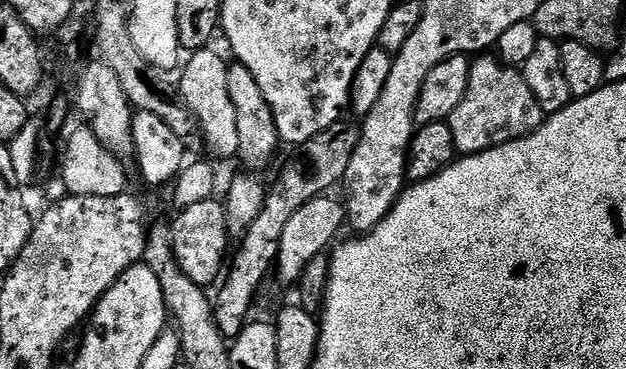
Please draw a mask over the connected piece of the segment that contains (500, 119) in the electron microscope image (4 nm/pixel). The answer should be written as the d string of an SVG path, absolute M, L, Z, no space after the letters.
M481 54L469 65L469 81L467 92L463 102L455 106L455 112L448 118L448 126L451 130L451 138L455 138L455 146L458 153L472 154L474 152L486 152L497 144L503 144L506 140L517 140L520 136L528 136L541 124L543 113L535 102L535 94L527 87L527 82L521 77L516 67L506 66L493 54Z

